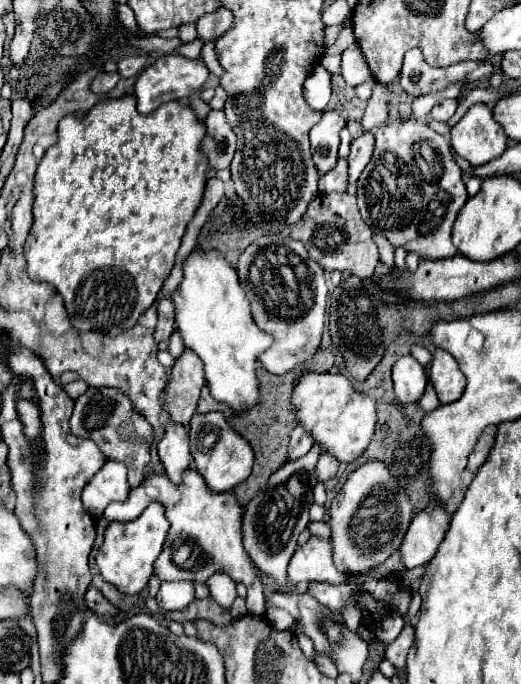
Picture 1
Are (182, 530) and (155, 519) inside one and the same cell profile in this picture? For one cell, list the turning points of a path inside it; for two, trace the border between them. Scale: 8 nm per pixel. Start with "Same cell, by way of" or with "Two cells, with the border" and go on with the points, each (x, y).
Two cells, with the border (137, 514), (143, 512), (151, 501), (159, 501), (159, 503), (165, 506), (166, 516), (172, 525), (163, 550), (155, 561), (154, 573)

